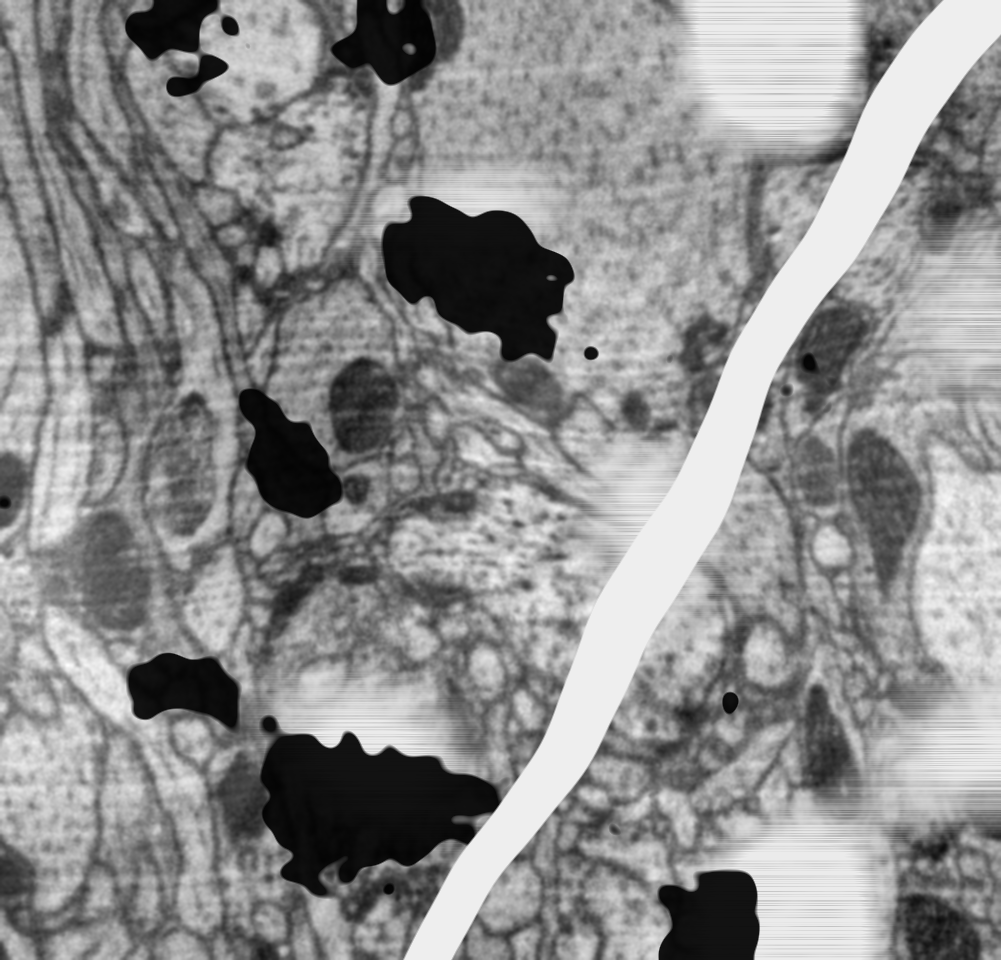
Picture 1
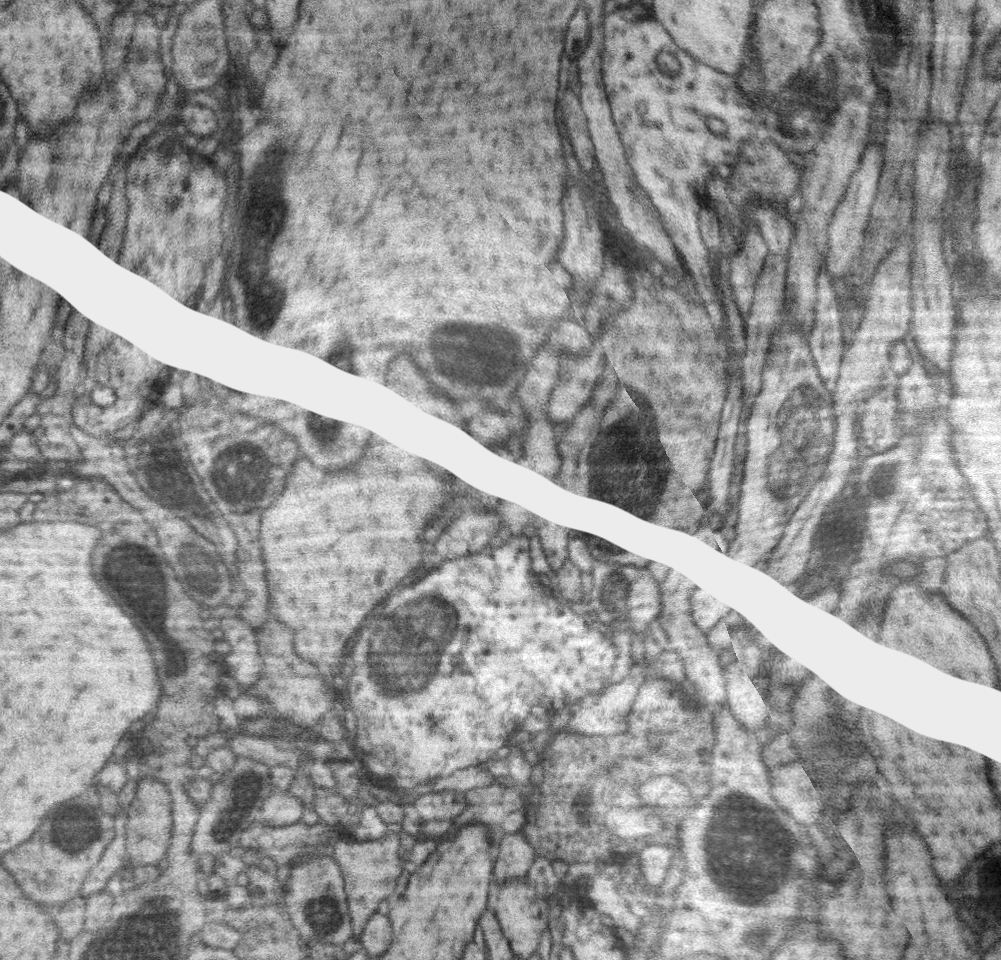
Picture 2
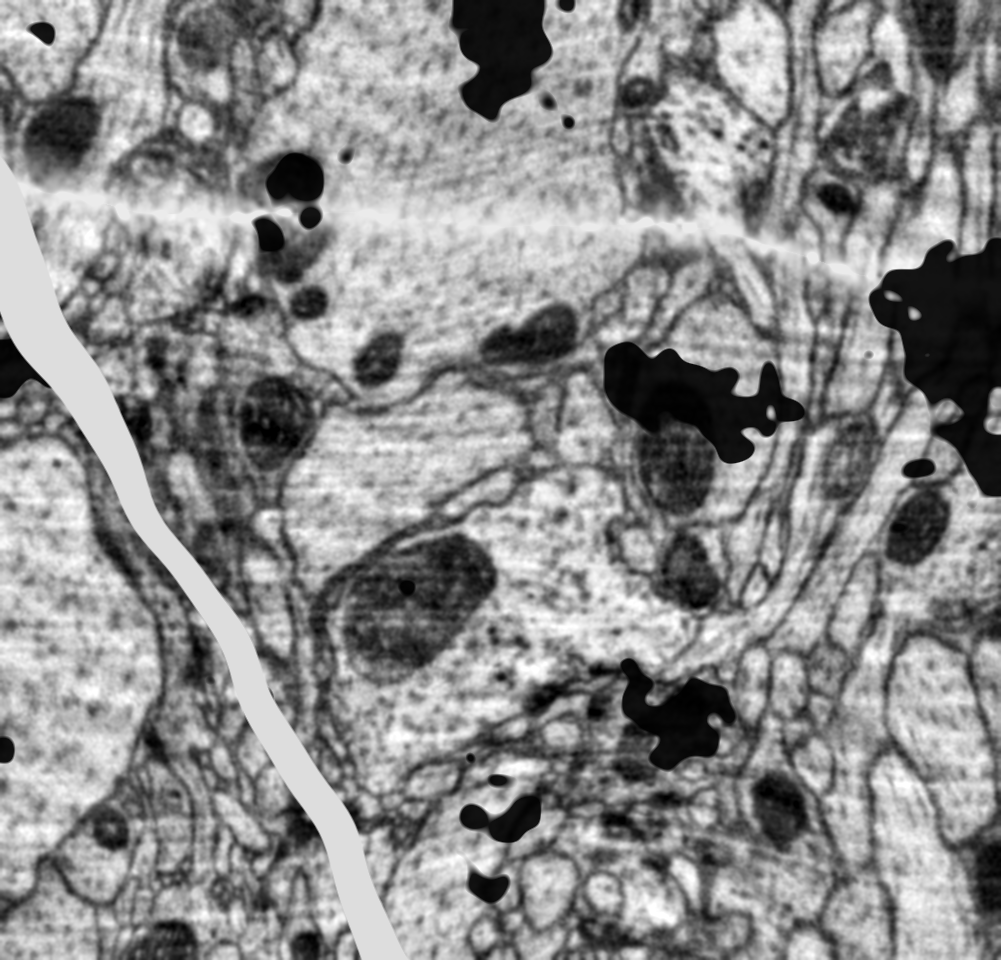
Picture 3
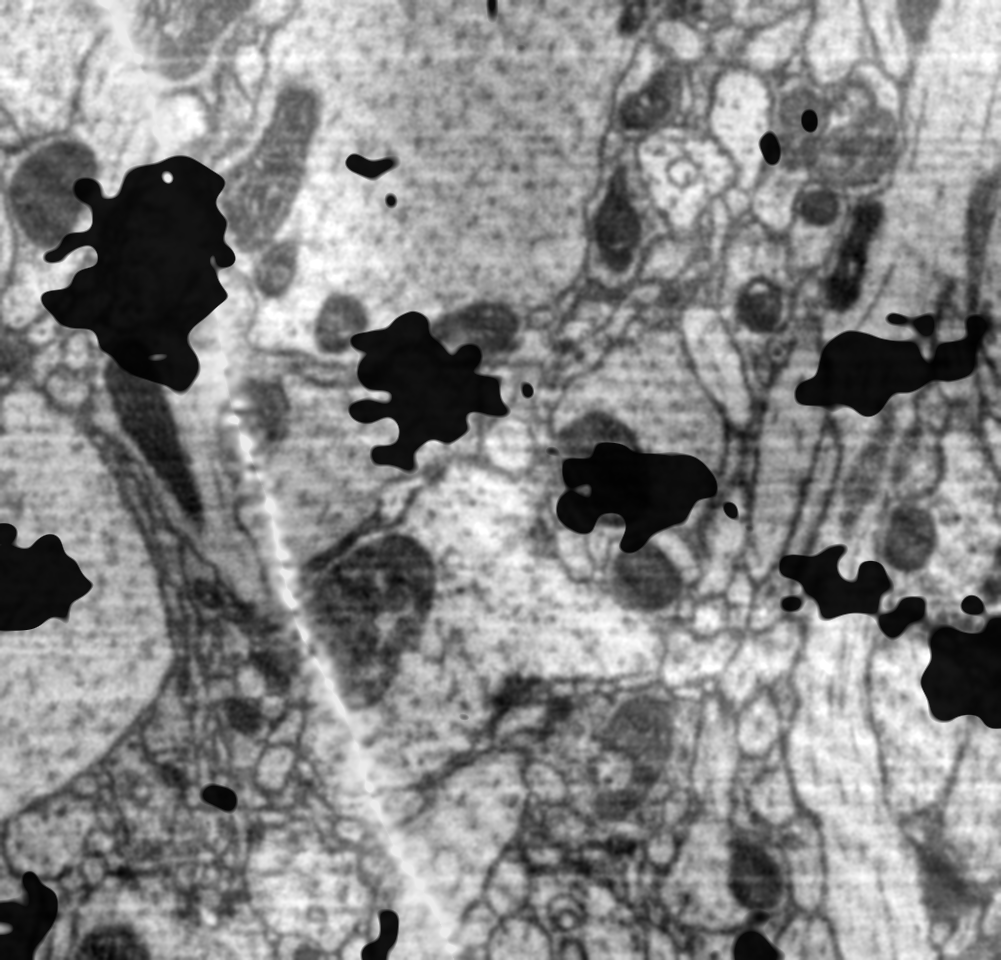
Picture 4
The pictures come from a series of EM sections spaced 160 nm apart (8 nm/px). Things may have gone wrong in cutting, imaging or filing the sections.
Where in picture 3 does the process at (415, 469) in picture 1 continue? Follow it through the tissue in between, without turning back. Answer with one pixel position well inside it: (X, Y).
(640, 554)

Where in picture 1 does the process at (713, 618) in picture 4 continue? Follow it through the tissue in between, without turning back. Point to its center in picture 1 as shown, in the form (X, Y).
(268, 534)

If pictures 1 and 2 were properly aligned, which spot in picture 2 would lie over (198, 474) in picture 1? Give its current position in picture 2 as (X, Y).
(784, 454)

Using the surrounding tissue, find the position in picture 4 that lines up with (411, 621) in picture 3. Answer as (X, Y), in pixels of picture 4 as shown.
(376, 621)

